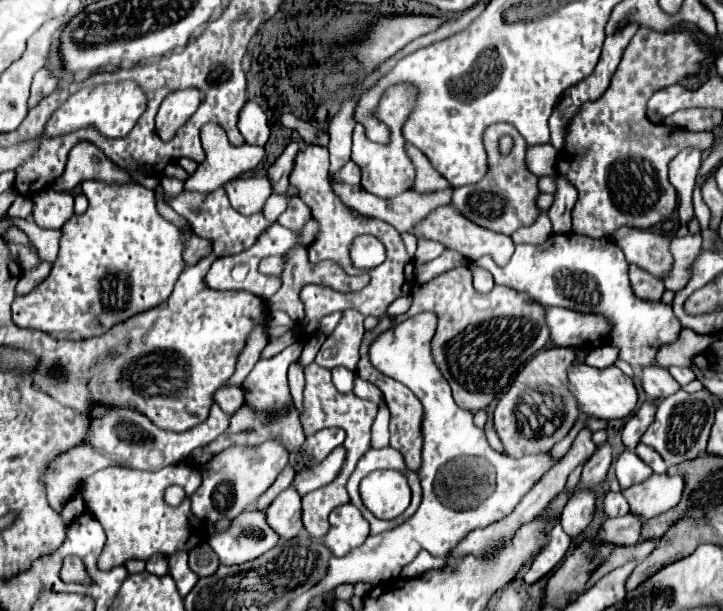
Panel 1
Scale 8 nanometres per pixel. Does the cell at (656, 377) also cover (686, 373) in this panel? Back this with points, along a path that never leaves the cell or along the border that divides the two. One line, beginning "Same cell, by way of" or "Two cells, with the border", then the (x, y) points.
Two cells, with the border (669, 369), (670, 374), (674, 377), (674, 380), (676, 380), (676, 382), (678, 382), (678, 384), (681, 387)

